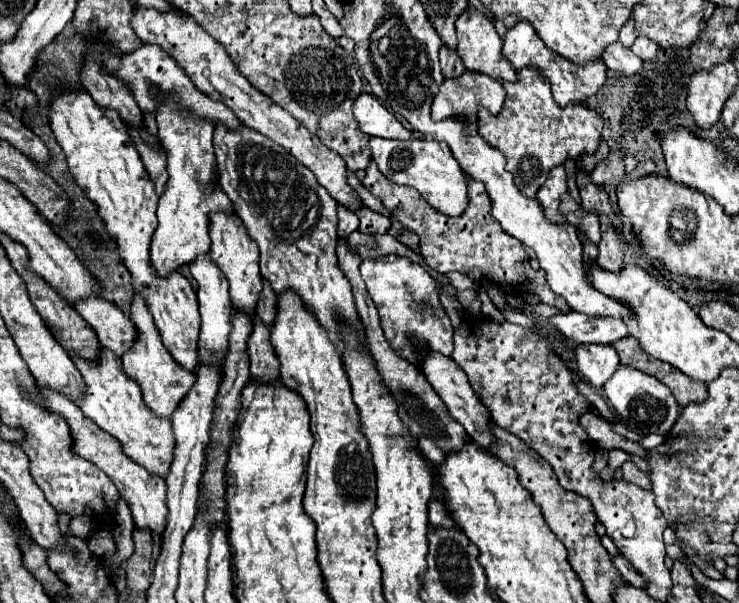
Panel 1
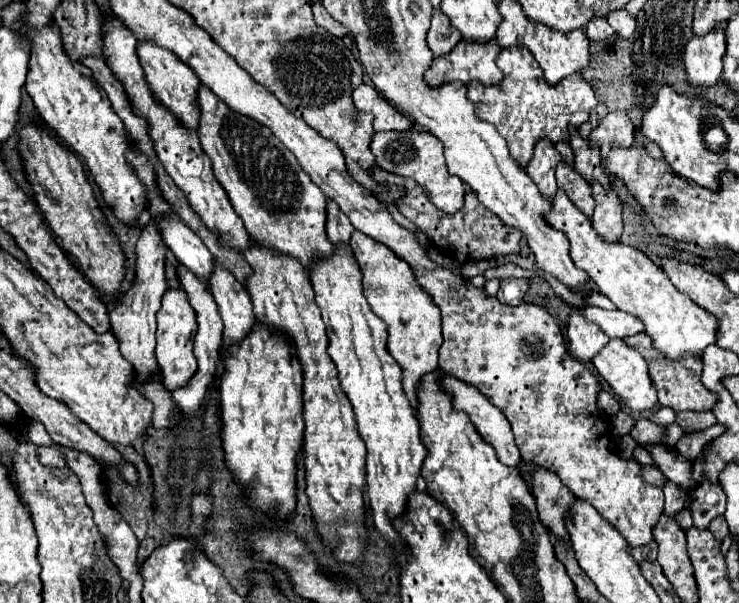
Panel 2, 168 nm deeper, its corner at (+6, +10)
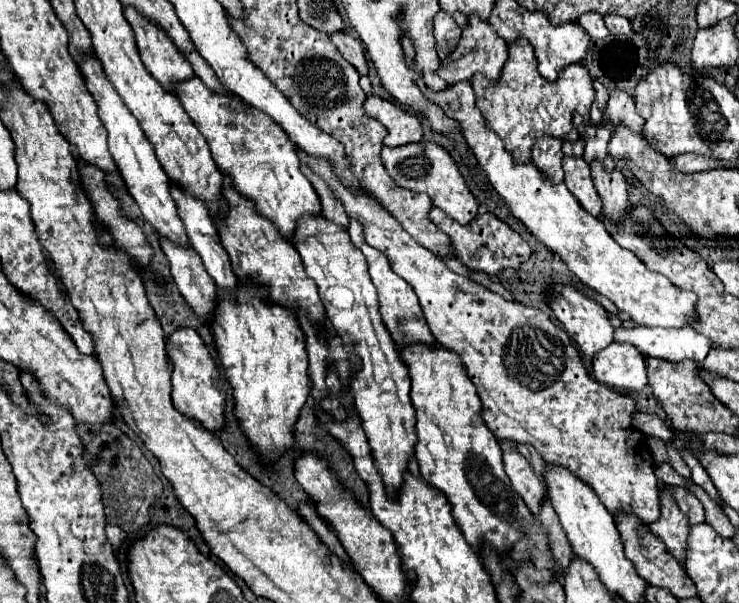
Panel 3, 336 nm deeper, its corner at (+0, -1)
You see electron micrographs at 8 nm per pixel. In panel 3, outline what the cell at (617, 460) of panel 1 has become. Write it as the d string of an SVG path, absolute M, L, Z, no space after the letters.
M661 463L659 467L655 467L655 477L665 485L681 485L681 487L685 487L683 477L679 473L675 473L669 463Z

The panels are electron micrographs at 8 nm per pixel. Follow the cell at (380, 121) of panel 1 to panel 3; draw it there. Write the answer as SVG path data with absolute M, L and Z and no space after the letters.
M371 95L365 99L363 109L369 117L377 119L379 123L383 123L387 127L389 133L383 139L383 145L399 147L399 145L407 145L413 141L421 141L423 127L419 123L419 119L415 115L403 111L395 103L389 103L381 97Z

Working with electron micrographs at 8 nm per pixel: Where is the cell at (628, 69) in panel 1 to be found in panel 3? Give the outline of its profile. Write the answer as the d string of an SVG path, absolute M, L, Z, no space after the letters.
M593 11L583 15L583 19L579 19L579 25L591 35L591 39L605 39L609 35L609 29L607 29L603 17L599 17Z

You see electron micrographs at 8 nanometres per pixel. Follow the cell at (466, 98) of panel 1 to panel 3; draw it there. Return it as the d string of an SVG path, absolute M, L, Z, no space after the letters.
M471 23L471 27L463 31L459 47L441 63L437 75L445 79L449 85L459 83L459 81L471 81L471 77L477 73L485 75L489 81L499 81L505 61L507 61L507 43L499 39L499 35L491 29L491 25L489 23Z

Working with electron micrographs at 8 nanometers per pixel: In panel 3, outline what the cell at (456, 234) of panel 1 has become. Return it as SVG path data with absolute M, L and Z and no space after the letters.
M431 207L429 219L439 229L443 229L449 235L451 247L453 247L453 255L463 265L467 265L471 271L483 271L483 273L489 273L489 275L497 275L505 267L519 267L521 261L523 261L523 257L531 255L531 249L521 239L521 235L515 233L507 223L503 223L501 219L497 219L493 213L477 215L469 225L459 225L457 221L449 219L441 209Z

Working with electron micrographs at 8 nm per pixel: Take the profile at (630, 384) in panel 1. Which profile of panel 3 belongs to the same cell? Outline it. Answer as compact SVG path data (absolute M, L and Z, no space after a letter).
M611 343L593 359L593 377L613 389L641 391L647 387L643 355L629 343Z

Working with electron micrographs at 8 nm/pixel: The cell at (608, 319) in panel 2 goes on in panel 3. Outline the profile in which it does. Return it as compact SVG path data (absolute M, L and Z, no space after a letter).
M619 327L613 333L613 341L631 343L643 355L659 357L665 361L683 361L693 359L703 363L711 345L703 335L699 335L693 327L683 327L683 331L663 331L649 327Z

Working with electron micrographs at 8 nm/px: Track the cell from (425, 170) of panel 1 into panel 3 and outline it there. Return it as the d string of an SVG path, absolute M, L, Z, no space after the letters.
M419 141L419 143L401 145L401 147L383 147L381 161L385 169L389 171L389 177L399 187L415 191L415 193L427 193L433 205L445 211L457 223L467 225L477 215L477 201L473 193L465 185L465 179L459 173L457 163L441 145L431 143L431 141Z

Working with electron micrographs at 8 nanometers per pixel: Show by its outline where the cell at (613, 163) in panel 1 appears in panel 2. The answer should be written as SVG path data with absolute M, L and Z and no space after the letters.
M617 110L617 112L609 112L605 118L599 120L597 128L593 128L593 132L589 134L589 142L599 144L603 150L607 150L613 142L621 146L631 146L633 132L635 132L635 126L629 114L623 110Z

